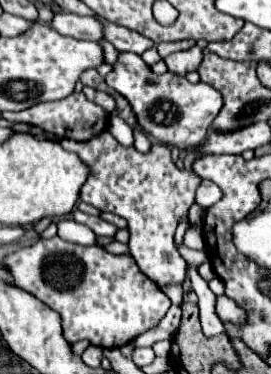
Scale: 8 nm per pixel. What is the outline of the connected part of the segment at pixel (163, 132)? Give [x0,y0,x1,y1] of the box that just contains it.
[104,51,222,151]

